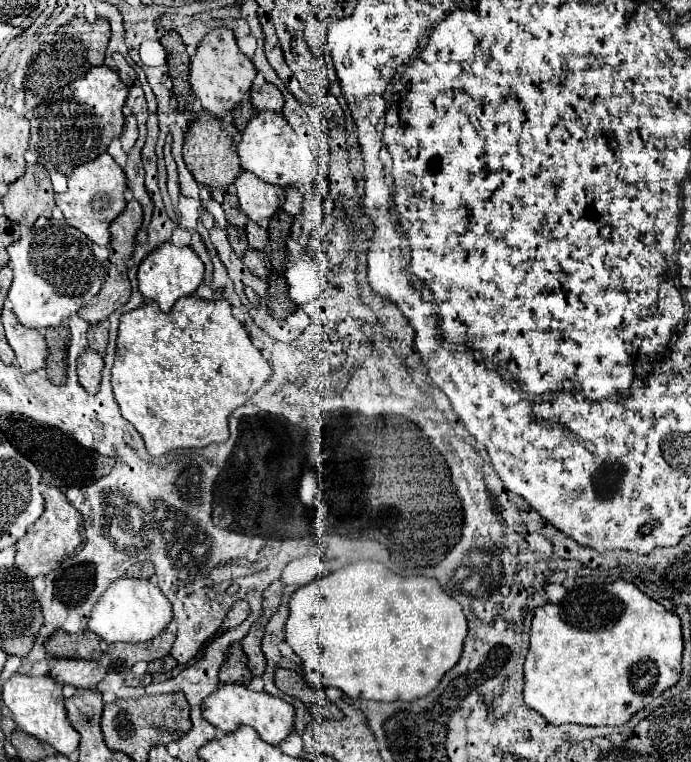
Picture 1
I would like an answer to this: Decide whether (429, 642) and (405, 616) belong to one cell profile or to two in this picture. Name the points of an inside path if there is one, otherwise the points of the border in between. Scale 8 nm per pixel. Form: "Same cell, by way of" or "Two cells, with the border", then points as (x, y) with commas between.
Same cell, by way of (417, 625)

